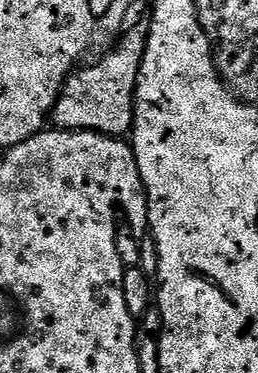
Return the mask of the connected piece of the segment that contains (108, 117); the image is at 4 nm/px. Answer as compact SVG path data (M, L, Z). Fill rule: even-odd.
M143 30L127 31L123 32L124 40L113 51L106 52L97 63L81 66L69 75L50 116L59 130L97 131L99 135L117 137L131 132L136 116L136 86L148 36Z

